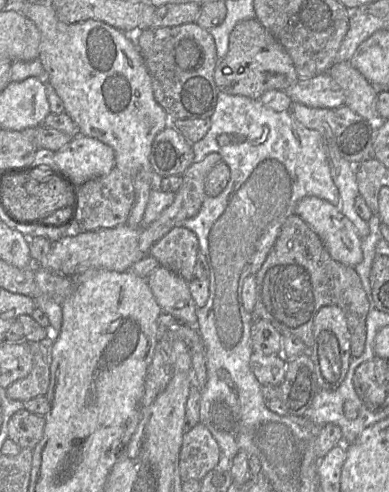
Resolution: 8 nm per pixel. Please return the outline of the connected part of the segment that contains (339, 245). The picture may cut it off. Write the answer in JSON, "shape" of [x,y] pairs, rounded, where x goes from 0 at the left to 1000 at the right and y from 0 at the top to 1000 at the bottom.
{"shape":[[[810,400],[776,402],[758,427],[825,484],[848,520],[913,545],[933,528],[931,484],[910,455],[856,415]]]}

